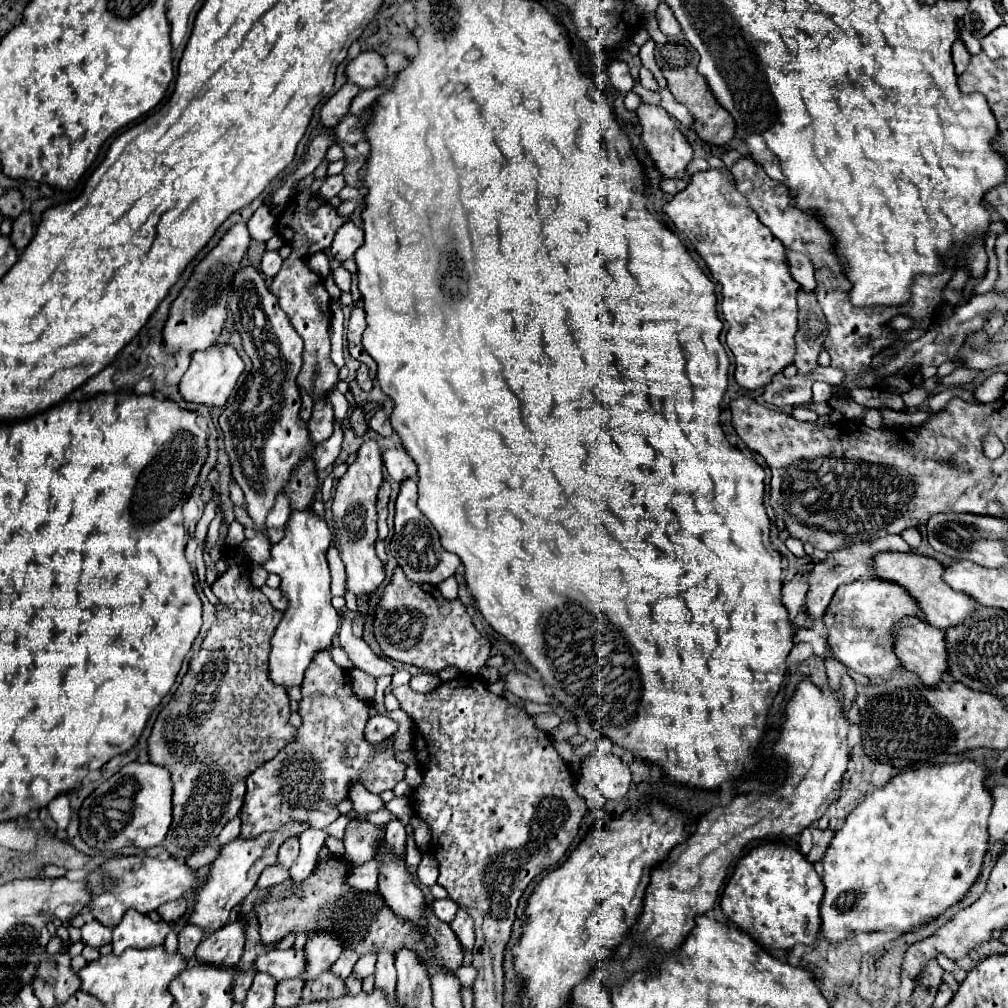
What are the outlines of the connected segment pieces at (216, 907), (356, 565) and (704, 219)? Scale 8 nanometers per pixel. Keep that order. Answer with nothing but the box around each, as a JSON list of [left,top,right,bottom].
[[188,820,310,934],[332,440,384,606],[664,168,798,388]]

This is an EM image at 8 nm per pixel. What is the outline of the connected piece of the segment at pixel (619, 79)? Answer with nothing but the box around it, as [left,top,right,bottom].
[606,62,634,94]

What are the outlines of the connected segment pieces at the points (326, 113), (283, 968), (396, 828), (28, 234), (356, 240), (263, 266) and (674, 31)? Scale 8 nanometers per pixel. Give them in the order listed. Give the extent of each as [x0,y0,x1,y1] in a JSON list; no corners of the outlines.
[[320,82,360,128],[254,950,304,982],[386,820,406,852],[10,210,34,252],[330,220,364,262],[260,250,282,278],[656,2,682,36]]

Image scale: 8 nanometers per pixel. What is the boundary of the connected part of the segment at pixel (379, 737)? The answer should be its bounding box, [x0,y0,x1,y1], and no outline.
[364,716,398,744]

